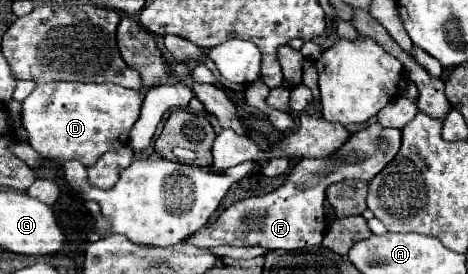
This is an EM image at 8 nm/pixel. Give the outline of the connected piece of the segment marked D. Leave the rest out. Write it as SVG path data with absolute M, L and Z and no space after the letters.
M48 82L36 86L22 102L22 126L28 132L30 146L46 160L80 160L84 166L94 164L104 152L128 144L128 134L140 116L142 96L118 84L80 84L80 82Z

